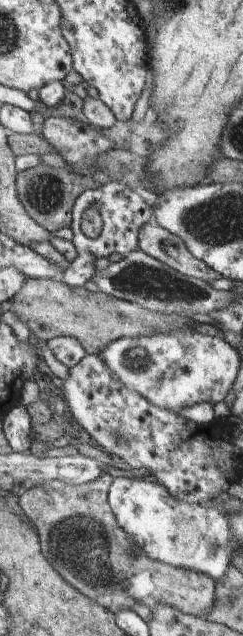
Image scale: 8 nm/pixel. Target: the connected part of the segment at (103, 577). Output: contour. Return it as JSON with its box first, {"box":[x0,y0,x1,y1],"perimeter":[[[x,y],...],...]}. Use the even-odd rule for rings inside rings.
{"box":[18,473,216,618],"perimeter":[[[108,473],[97,481],[81,485],[49,480],[21,493],[18,504],[37,527],[44,556],[72,586],[114,614],[128,607],[128,590],[170,590],[164,594],[167,604],[205,618],[216,600],[215,578],[194,569],[153,560],[142,552],[141,546],[133,542],[131,534],[118,522],[111,507],[109,493],[114,481]]]}

